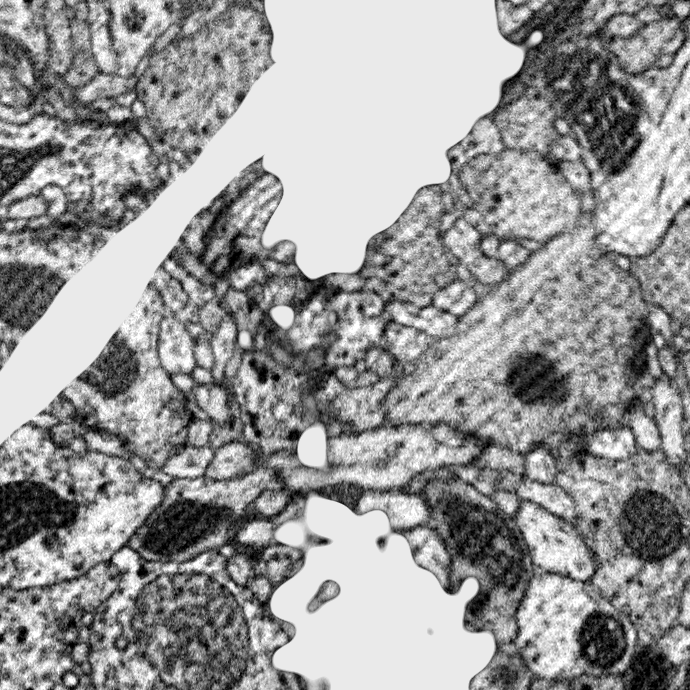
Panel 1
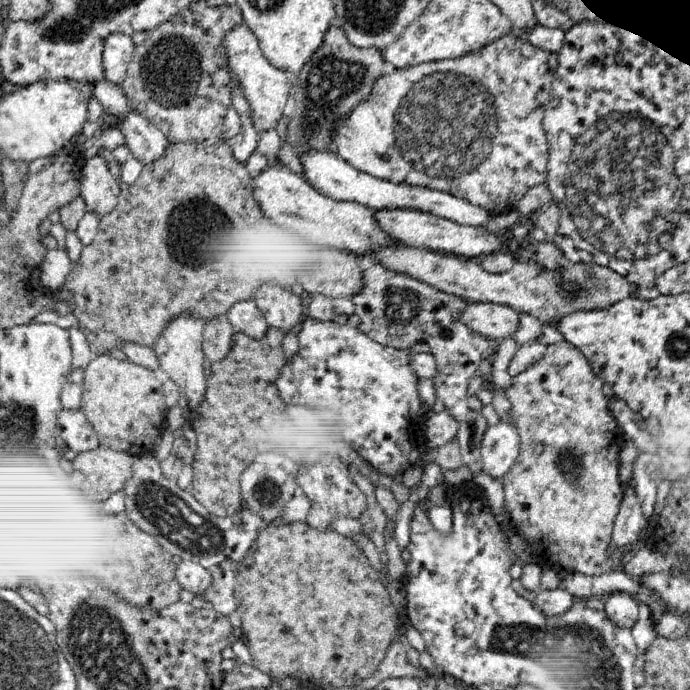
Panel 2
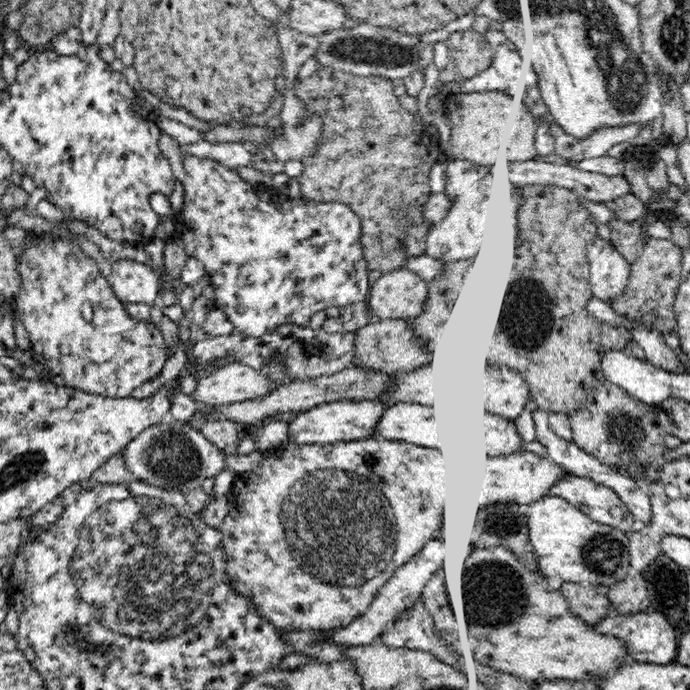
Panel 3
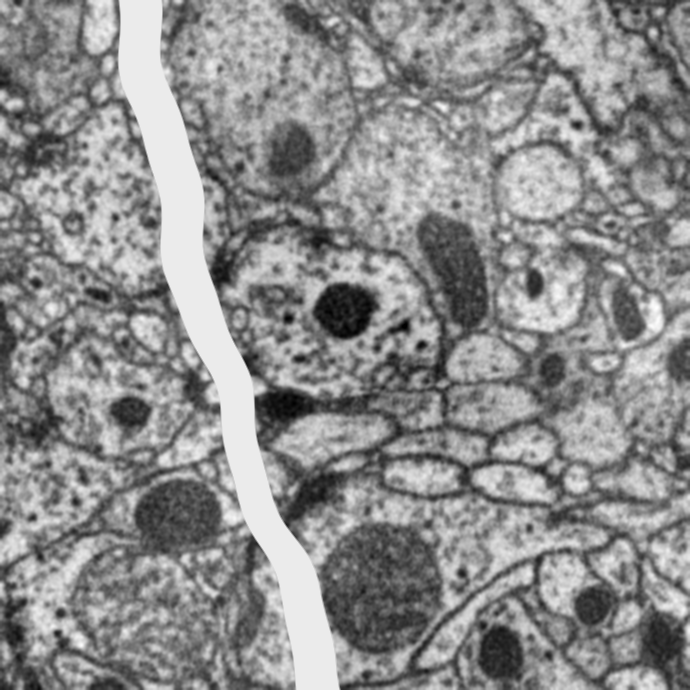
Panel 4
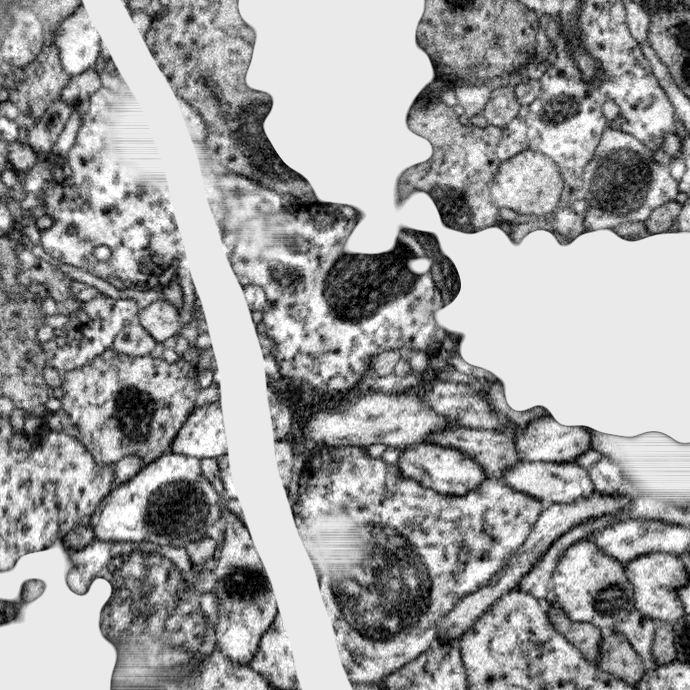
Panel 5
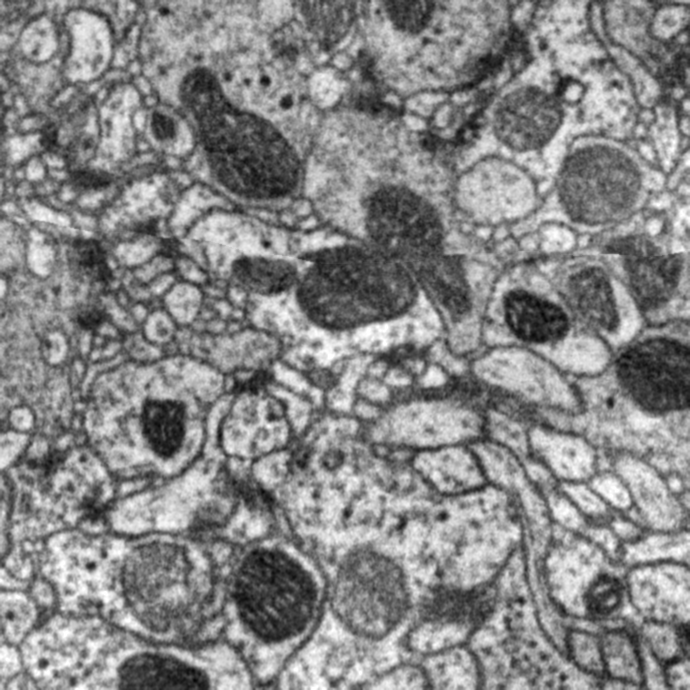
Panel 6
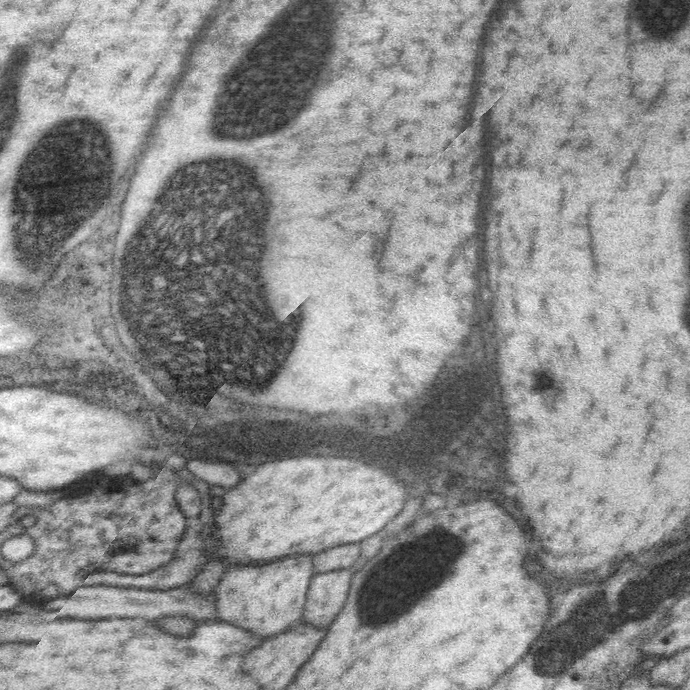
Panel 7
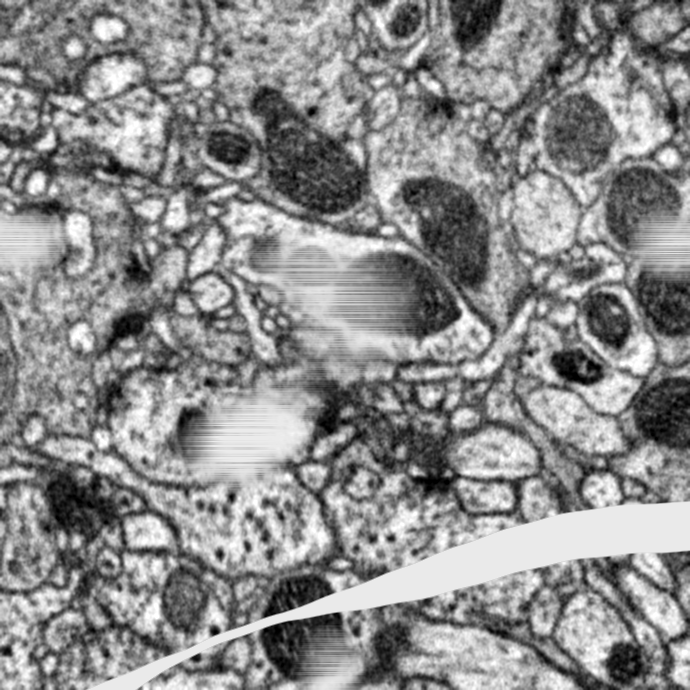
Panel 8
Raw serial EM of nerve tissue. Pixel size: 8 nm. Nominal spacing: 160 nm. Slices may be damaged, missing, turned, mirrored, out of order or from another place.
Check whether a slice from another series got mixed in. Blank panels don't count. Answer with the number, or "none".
7

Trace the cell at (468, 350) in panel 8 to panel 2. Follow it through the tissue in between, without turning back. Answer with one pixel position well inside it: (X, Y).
(364, 391)

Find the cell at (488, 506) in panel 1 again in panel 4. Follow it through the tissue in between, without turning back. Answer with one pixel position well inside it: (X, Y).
(561, 632)

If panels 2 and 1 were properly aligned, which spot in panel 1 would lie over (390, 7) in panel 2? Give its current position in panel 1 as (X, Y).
(489, 679)

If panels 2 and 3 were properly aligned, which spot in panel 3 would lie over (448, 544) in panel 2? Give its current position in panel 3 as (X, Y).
(125, 174)

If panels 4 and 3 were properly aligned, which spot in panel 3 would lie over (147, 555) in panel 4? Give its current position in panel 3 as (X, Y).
(140, 500)

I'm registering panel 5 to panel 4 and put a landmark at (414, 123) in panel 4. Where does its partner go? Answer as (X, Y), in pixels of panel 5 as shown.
(432, 115)

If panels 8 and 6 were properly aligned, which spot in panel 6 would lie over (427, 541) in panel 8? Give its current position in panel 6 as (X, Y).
(408, 521)

